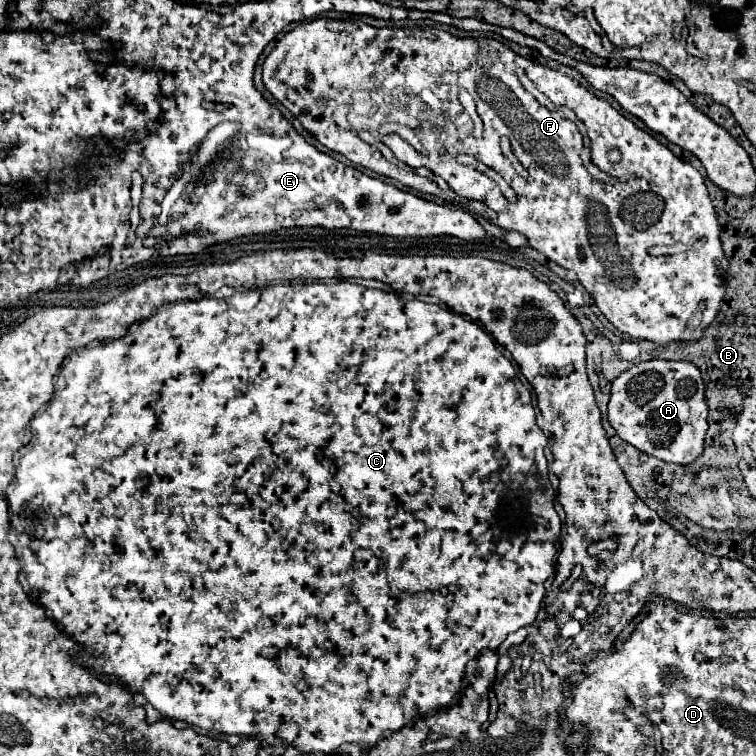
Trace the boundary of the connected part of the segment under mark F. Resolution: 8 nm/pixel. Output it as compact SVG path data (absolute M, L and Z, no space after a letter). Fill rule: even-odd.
M317 18L300 23L295 29L287 32L287 34L277 42L277 46L273 48L273 52L271 52L271 54L265 58L265 62L263 62L263 82L265 82L265 88L267 88L267 90L303 124L303 128L307 128L323 146L327 146L329 150L335 150L335 152L343 154L345 158L349 158L351 162L355 162L355 164L359 164L359 166L365 164L369 170L373 170L373 172L377 172L377 174L381 174L381 176L393 178L393 180L401 182L403 186L409 186L409 188L415 188L415 190L419 190L419 192L433 194L433 196L441 196L441 194L443 194L443 192L441 192L442 189L447 194L447 199L450 203L456 205L466 203L465 199L457 196L451 190L446 181L445 188L439 188L433 180L421 178L421 176L417 176L415 172L405 172L405 170L393 166L391 162L387 162L387 160L383 158L383 154L381 154L375 146L371 146L371 144L367 144L367 142L363 142L363 140L359 138L356 134L358 130L365 130L371 133L371 128L373 128L373 130L376 130L376 136L383 142L383 139L380 138L387 134L379 134L379 128L381 128L383 124L387 124L387 122L399 122L399 124L409 126L411 130L415 130L415 136L417 136L419 142L421 142L421 150L417 150L417 152L421 152L421 154L425 154L425 156L431 156L431 158L435 158L437 162L447 162L455 159L460 164L463 164L463 166L473 166L476 170L479 170L481 174L489 176L489 178L499 186L501 194L507 198L507 202L511 204L511 208L509 208L507 212L497 214L497 212L491 210L485 202L471 200L479 203L479 210L476 208L468 209L467 211L470 213L480 212L480 215L484 216L492 224L498 225L506 230L517 230L517 232L521 232L523 236L527 236L531 248L539 250L541 254L545 254L549 260L557 262L559 266L563 266L563 268L567 268L567 270L573 270L573 272L577 274L579 282L585 286L585 290L593 296L597 308L605 314L605 318L607 318L613 326L617 326L621 332L629 334L633 340L645 338L645 340L653 340L653 342L659 344L659 346L665 346L665 344L671 342L671 340L698 340L699 336L703 335L703 328L709 326L709 324L713 322L713 318L717 316L719 306L721 306L721 300L723 300L723 296L725 296L726 292L729 262L722 249L720 240L721 227L719 226L717 216L715 216L715 210L713 210L713 204L711 204L711 198L709 198L709 194L707 194L707 188L705 188L705 182L703 182L701 174L699 174L691 164L689 164L689 172L687 172L687 164L681 164L681 160L679 160L667 146L663 146L661 142L657 142L657 140L655 140L651 134L647 134L645 130L637 128L629 118L621 116L607 100L601 100L601 98L593 96L585 86L581 86L579 82L571 80L569 76L561 74L559 70L551 70L549 66L543 66L543 64L537 64L537 62L533 62L533 60L521 58L521 56L515 54L511 48L507 48L503 42L499 42L499 40L495 40L495 38L487 38L487 36L481 36L481 38L459 38L459 36L451 36L449 32L443 32L443 30L431 28L431 26L425 26L425 28L419 28L419 26L407 26L407 28L373 28L373 26L367 26L367 24L352 22L350 20ZM401 50L405 50L405 58L403 58L403 60L399 60L399 52L401 52ZM423 92L429 92L429 94L431 94L427 102L423 100ZM389 100L395 100L395 108L391 108L391 106L387 108L387 122L385 122L385 116L373 116L373 104L377 104L377 108L385 108L385 104L389 104ZM347 114L357 114L357 116L361 116L361 128L351 126L351 122L347 120Z

